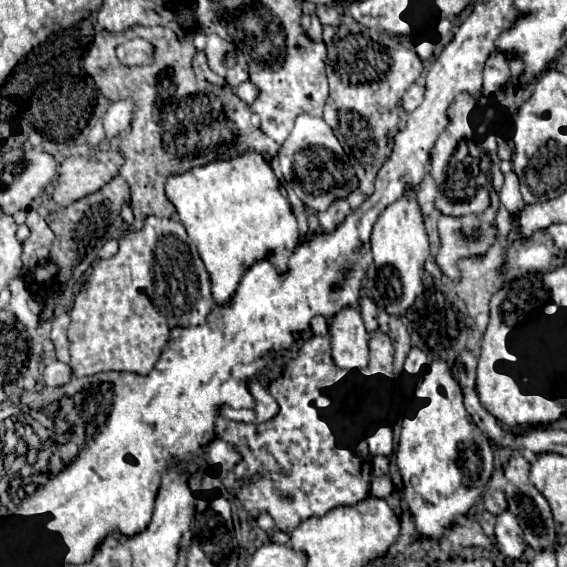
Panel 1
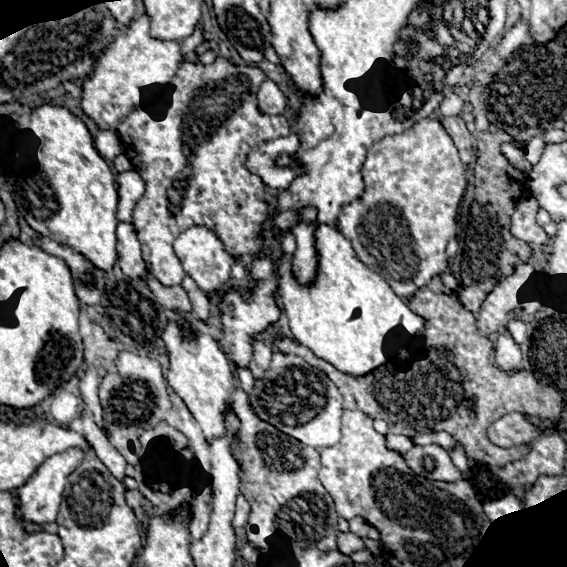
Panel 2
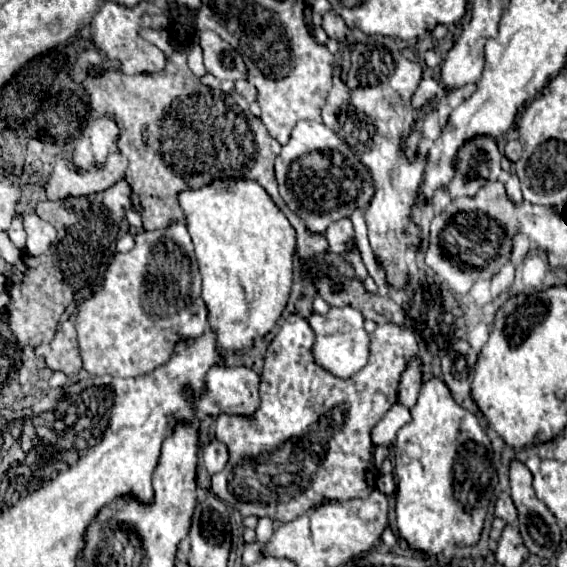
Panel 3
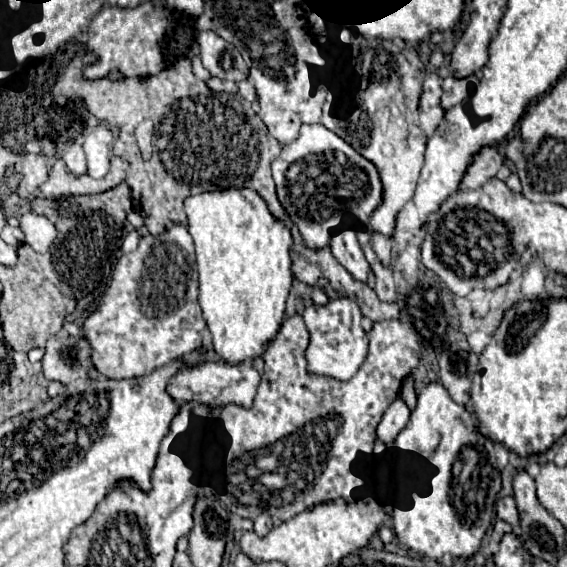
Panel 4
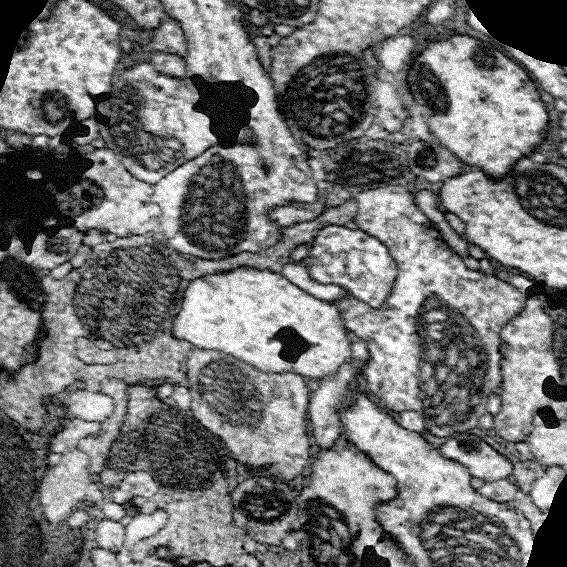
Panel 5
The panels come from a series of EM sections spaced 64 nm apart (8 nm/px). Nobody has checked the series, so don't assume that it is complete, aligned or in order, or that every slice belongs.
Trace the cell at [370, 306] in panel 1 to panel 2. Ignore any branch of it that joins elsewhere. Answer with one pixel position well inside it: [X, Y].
[200, 304]

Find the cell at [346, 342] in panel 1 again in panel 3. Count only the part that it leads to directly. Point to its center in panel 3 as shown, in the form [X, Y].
[342, 344]

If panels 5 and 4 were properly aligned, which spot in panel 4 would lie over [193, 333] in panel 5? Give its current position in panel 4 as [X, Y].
[201, 222]

